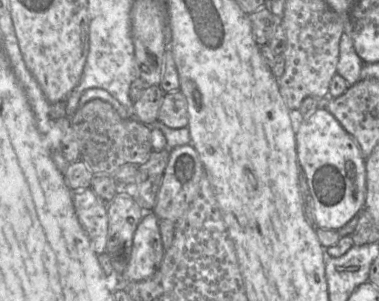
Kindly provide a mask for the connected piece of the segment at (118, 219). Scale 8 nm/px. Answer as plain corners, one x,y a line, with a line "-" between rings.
118,195
107,207
108,235
105,253
118,277
125,271
132,251
133,237
142,219
151,210
143,210
130,196

